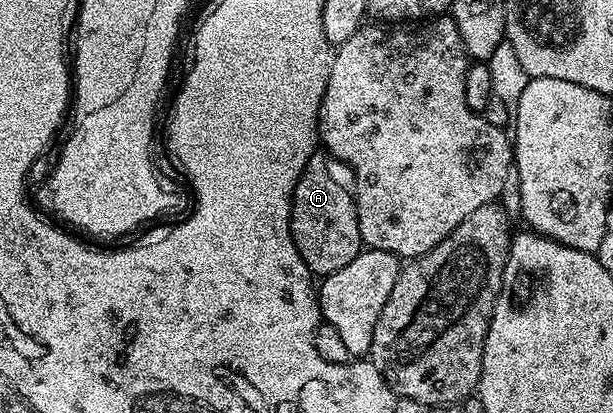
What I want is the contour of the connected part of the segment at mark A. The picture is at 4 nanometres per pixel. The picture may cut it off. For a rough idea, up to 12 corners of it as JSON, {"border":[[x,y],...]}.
{"border":[[313,152],[295,183],[293,242],[310,273],[363,252],[354,190]]}

